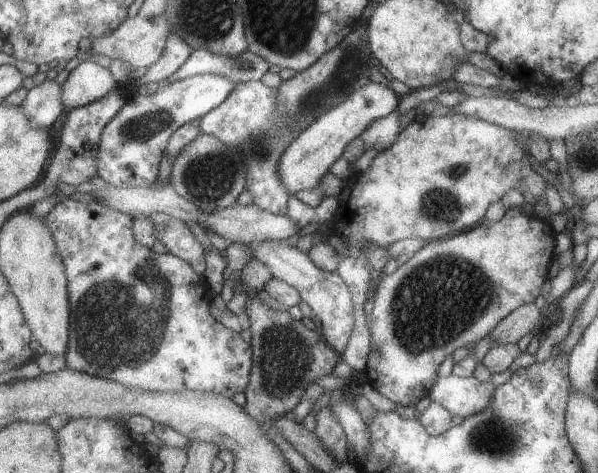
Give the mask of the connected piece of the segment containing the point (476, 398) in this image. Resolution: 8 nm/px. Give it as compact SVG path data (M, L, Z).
M450 374L437 377L430 392L432 401L444 405L453 415L472 417L486 409L494 397L497 386L476 377L461 378Z

